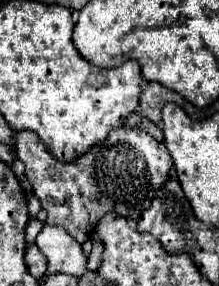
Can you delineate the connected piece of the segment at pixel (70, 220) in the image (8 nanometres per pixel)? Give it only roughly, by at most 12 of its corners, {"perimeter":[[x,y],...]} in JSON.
{"perimeter":[[120,127],[74,163],[20,131],[18,159],[78,243],[108,211],[140,219],[172,159]]}

